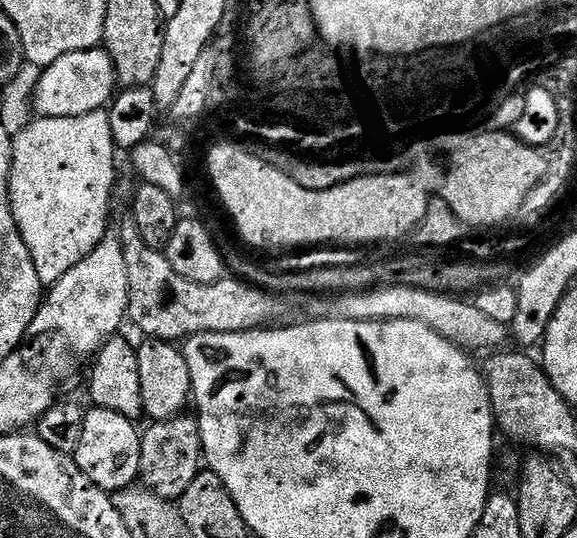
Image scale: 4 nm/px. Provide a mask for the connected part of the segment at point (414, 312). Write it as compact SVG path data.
M390 284L390 285L387 285L387 286L376 286L376 287L373 287L371 290L353 290L353 291L347 293L347 294L337 295L335 297L335 299L333 299L333 300L336 300L336 301L334 301L333 304L332 304L331 315L333 317L335 317L335 319L337 319L337 320L353 320L354 322L378 322L379 320L413 320L414 322L422 322L426 326L430 326L430 330L434 330L442 338L446 338L451 344L457 345L457 346L459 346L459 347L461 347L461 348L463 348L465 350L473 350L472 348L496 348L496 347L497 347L496 349L499 349L501 346L504 346L504 345L500 345L499 346L499 344L506 343L507 340L508 340L508 336L509 336L509 340L510 340L510 328L509 328L509 325L503 324L502 322L498 322L494 318L489 318L489 316L487 314L485 314L485 312L483 312L483 310L478 310L478 306L471 299L461 298L459 295L456 295L456 294L445 294L445 293L442 293L442 292L431 292L430 290L422 290L421 288L415 288L414 286L406 286L405 284Z

